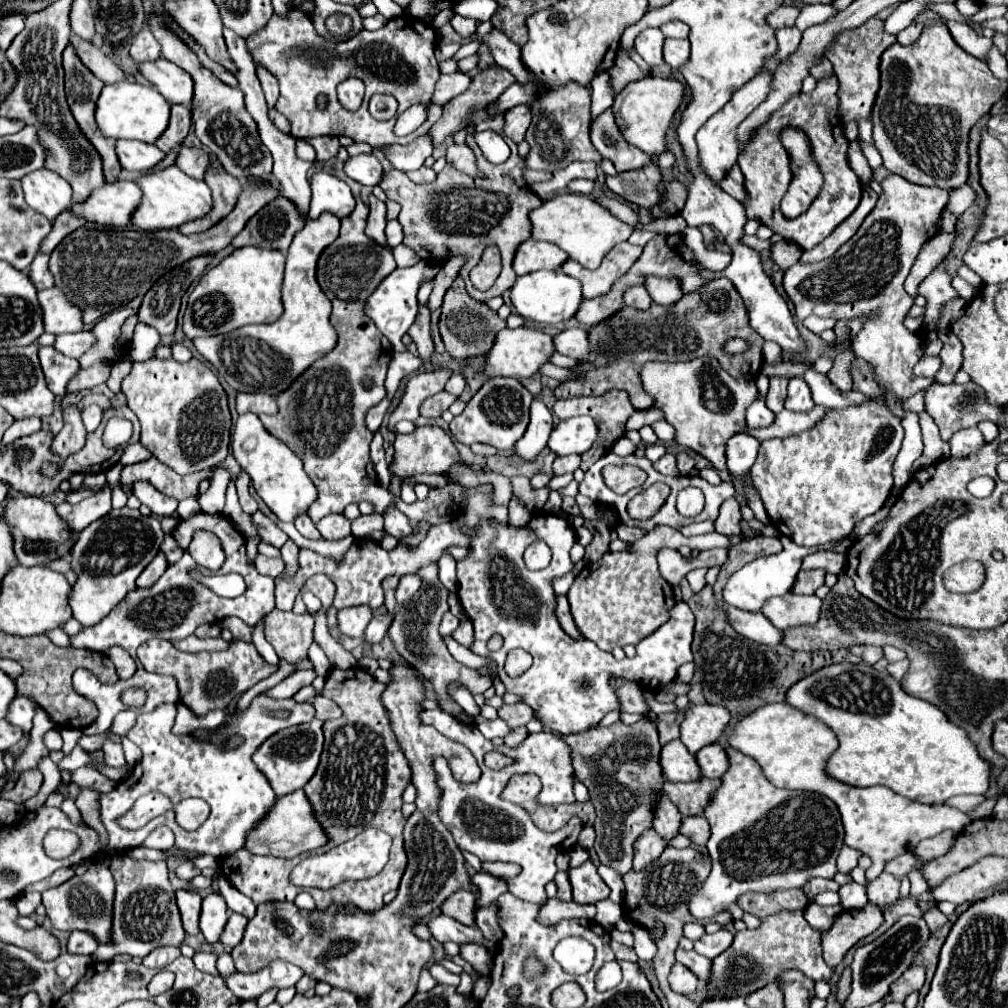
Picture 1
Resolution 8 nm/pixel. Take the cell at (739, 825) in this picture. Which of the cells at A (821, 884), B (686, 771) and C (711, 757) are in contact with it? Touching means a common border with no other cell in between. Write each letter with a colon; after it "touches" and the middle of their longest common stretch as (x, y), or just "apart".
A: touches (817, 876)
B: apart
C: touches (728, 762)

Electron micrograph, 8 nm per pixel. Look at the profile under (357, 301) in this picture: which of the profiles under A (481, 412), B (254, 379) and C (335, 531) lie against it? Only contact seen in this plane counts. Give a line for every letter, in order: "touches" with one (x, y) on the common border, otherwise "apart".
A: apart
B: touches (329, 315)
C: touches (329, 514)

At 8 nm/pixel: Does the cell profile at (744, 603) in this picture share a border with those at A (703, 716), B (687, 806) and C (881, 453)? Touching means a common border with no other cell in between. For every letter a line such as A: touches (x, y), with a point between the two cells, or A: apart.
A: apart
B: apart
C: touches (798, 544)

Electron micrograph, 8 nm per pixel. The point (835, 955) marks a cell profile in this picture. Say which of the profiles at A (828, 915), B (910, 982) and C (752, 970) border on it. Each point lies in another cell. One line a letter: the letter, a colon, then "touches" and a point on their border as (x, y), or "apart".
A: touches (832, 923)
B: apart
C: touches (822, 952)

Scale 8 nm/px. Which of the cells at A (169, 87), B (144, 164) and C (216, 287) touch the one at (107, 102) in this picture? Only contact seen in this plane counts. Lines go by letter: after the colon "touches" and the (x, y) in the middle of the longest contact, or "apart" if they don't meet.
A: touches (160, 93)
B: touches (136, 140)
C: apart

